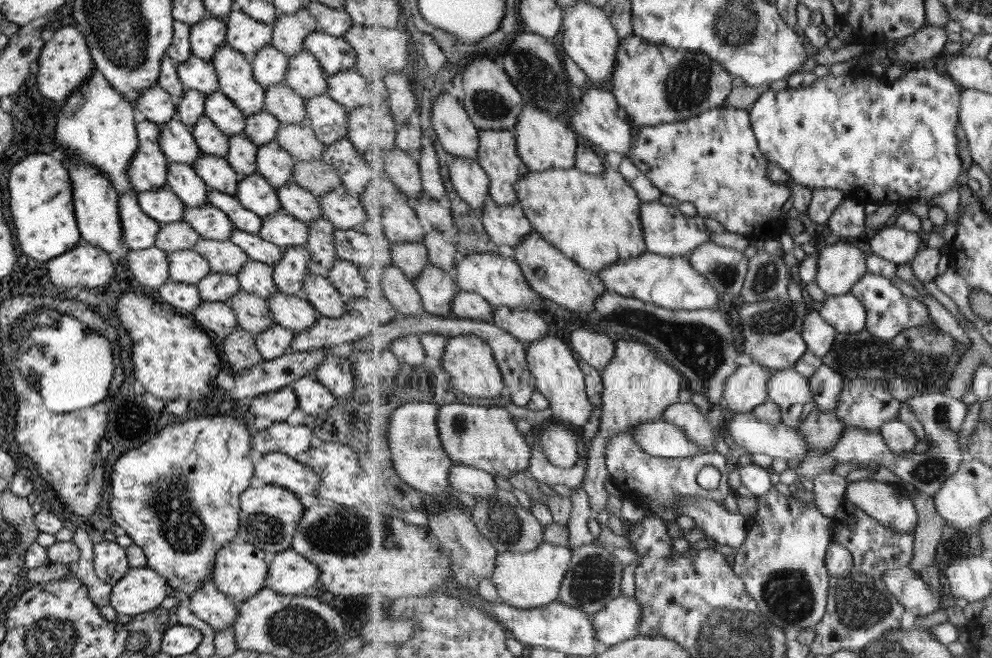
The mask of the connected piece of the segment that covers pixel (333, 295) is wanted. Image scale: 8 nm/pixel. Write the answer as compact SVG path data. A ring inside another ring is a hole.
M307 274L307 278L303 278L301 295L319 316L339 318L345 312L346 299L333 289L326 278L321 276Z

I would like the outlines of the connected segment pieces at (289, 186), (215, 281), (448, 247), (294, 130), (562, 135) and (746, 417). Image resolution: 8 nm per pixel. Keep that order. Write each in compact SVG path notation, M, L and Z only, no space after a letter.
M289 181L285 186L275 189L280 208L295 220L308 225L316 218L323 218L318 199L295 182Z
M209 272L196 284L199 299L205 302L228 302L231 295L240 291L239 283L235 276Z
M429 228L425 235L424 243L428 248L431 264L437 265L441 270L453 274L456 270L456 262L462 256L456 245L447 242L440 230Z
M306 120L279 123L274 140L297 161L311 162L322 158L324 144L316 138Z
M525 104L513 130L518 139L518 153L533 172L543 172L551 169L570 169L576 166L576 152L583 143L579 134L557 119L555 115L547 114L535 104Z
M753 411L749 413L735 412L733 417L730 419L726 430L728 431L728 434L732 436L732 440L734 440L737 445L743 446L748 452L753 452L753 454L767 454L773 459L781 457L805 458L807 449L813 450L813 448L808 446L808 442L806 442L804 436L800 434L798 428L793 429L784 423L771 425L759 422Z

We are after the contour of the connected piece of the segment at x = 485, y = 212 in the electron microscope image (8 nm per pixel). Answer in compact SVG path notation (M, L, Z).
M489 198L482 210L482 221L489 236L498 244L517 246L525 235L535 232L520 201L501 206Z

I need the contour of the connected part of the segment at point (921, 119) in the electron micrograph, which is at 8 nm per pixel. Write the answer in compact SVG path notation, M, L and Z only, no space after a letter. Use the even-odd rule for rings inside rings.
M853 63L851 65L845 66L844 71L835 69L832 71L832 73L829 73L824 77L817 78L817 80L815 80L813 84L807 85L806 87L799 87L794 89L785 88L780 91L770 89L769 91L764 92L758 98L758 101L755 102L755 105L750 109L750 117L754 133L758 138L758 145L763 151L763 154L766 155L766 158L769 161L778 162L798 183L807 185L810 189L842 190L846 194L847 198L854 200L863 200L863 202L867 202L867 204L873 204L873 202L885 202L885 200L899 200L899 196L901 196L901 198L924 198L925 204L929 204L927 200L929 200L931 196L935 196L935 194L941 194L941 192L945 192L946 190L951 190L953 186L956 187L957 180L959 180L959 176L961 176L961 156L959 156L959 138L957 138L957 124L960 123L958 112L960 109L960 102L962 100L961 93L963 87L960 86L955 80L953 80L953 78L951 78L948 74L944 74L943 76L943 74L939 74L939 72L936 72L933 67L920 66L917 68L912 68L912 70L906 73L905 76L901 76L901 78L899 77L894 81L889 81L881 76L876 77L869 71L869 69L860 71L858 68L856 68L856 65L857 64Z

